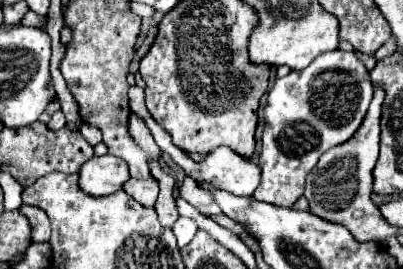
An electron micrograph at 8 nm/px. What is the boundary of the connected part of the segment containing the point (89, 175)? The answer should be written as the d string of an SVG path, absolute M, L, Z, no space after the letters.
M112 154L93 156L81 166L78 176L78 186L88 196L108 196L130 178L126 162Z

